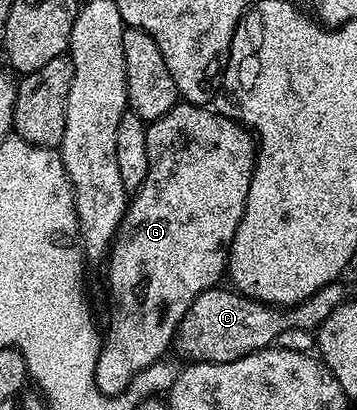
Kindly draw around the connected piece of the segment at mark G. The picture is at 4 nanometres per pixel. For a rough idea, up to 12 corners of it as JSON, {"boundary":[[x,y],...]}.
{"boundary":[[179,101],[110,247],[97,384],[171,349],[228,270],[256,138]]}

